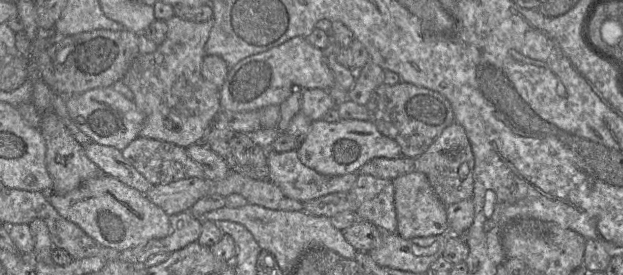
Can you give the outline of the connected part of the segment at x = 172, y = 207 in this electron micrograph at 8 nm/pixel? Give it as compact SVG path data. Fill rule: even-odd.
M198 177L182 179L152 186L145 196L171 216L189 211L200 198L209 194L210 182Z

